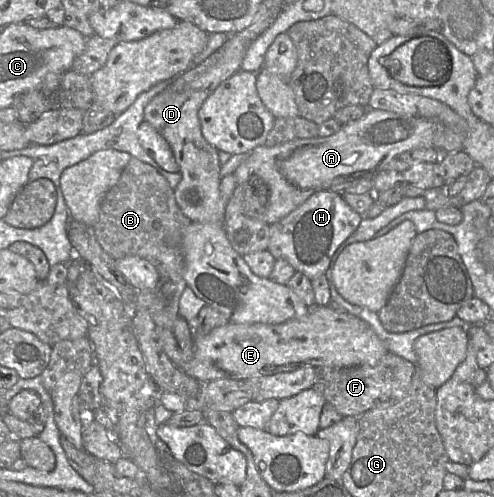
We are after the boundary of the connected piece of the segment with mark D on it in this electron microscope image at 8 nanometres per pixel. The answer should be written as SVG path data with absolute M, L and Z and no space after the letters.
M235 34L220 47L217 63L193 80L182 91L170 87L158 93L144 109L148 122L168 142L179 165L181 180L174 189L175 200L183 214L192 222L224 223L226 202L220 193L220 167L218 150L202 135L198 111L210 94L241 68L244 54L251 43Z

